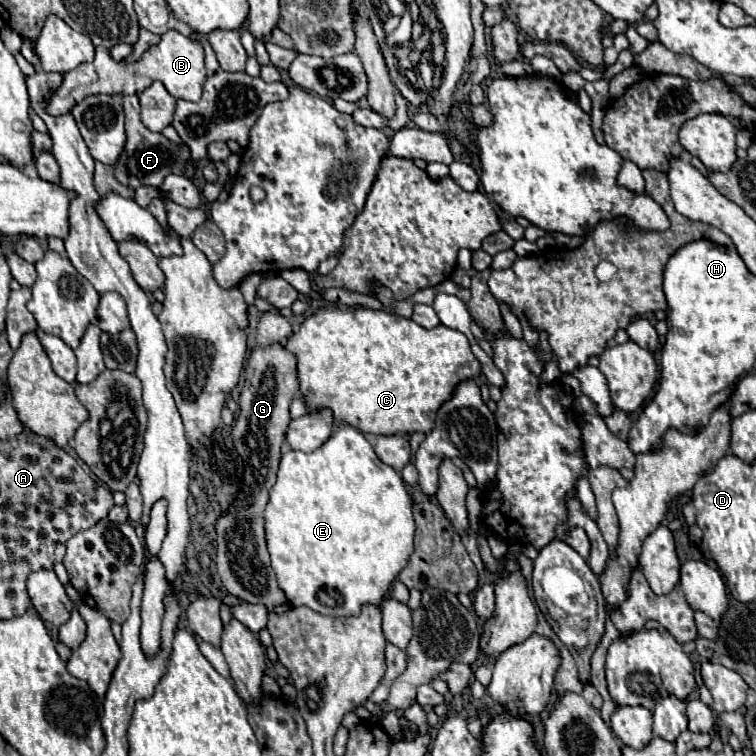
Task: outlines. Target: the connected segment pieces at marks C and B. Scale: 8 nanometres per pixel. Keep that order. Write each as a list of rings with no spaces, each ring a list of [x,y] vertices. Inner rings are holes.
[[[332,307],[332,309],[320,309],[314,315],[310,315],[298,333],[294,333],[292,337],[288,337],[286,345],[284,345],[290,353],[296,355],[298,359],[298,381],[300,381],[300,397],[302,401],[306,401],[308,411],[318,411],[318,409],[330,409],[334,415],[334,423],[348,423],[356,429],[360,429],[362,433],[372,433],[372,435],[396,435],[396,433],[430,433],[434,427],[434,419],[436,419],[436,411],[438,407],[450,399],[454,387],[464,381],[464,379],[476,379],[480,375],[480,363],[478,359],[472,355],[470,351],[470,343],[466,339],[464,333],[448,329],[444,325],[438,325],[436,329],[424,329],[420,325],[416,325],[412,319],[404,319],[396,313],[388,313],[388,311],[372,311],[372,309],[350,309],[350,307]]]
[[[166,31],[160,37],[160,43],[150,47],[140,61],[136,63],[116,63],[106,49],[96,49],[96,57],[92,63],[82,63],[74,71],[64,73],[64,81],[60,89],[50,97],[48,113],[50,115],[64,115],[70,111],[78,101],[82,101],[88,95],[96,93],[142,93],[152,81],[162,81],[168,93],[176,99],[186,101],[198,101],[202,95],[202,85],[206,79],[206,67],[204,67],[204,51],[198,43],[190,41],[188,37],[180,35],[178,31]]]

